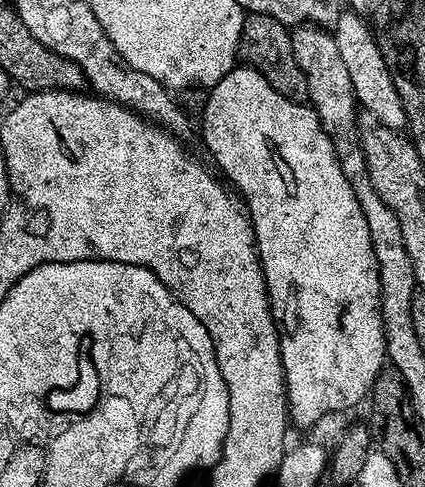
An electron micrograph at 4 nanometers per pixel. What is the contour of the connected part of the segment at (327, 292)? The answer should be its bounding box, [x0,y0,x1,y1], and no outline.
[200,64,388,426]

